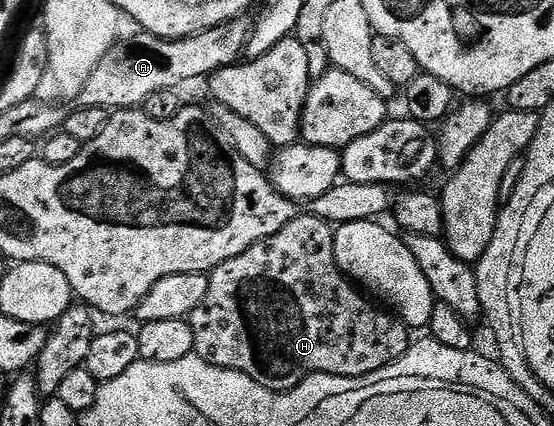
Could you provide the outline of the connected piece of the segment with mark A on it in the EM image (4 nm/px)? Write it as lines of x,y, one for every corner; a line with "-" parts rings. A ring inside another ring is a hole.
247,16
238,17
192,37
179,37
173,41
143,31
136,31
129,41
117,40
84,83
78,98
79,106
102,106
109,111
139,108
158,91
177,90
184,83
207,78
221,68
237,64
253,29
253,22
248,20

